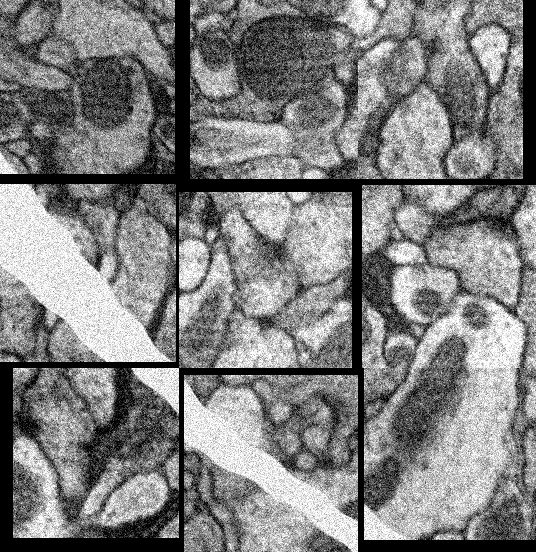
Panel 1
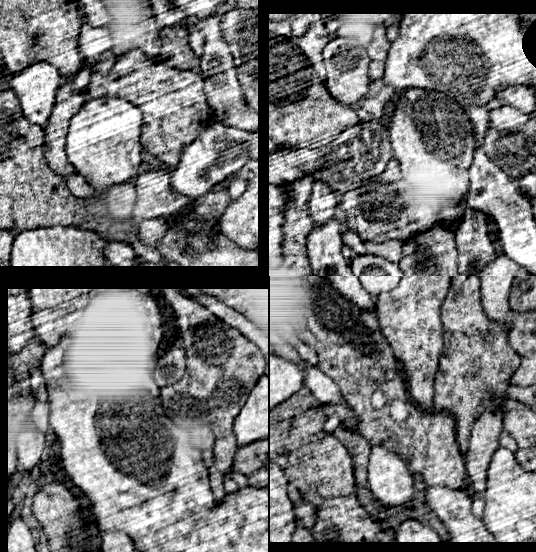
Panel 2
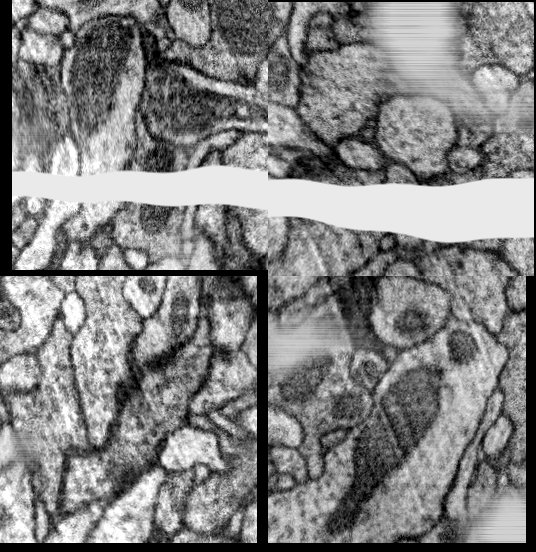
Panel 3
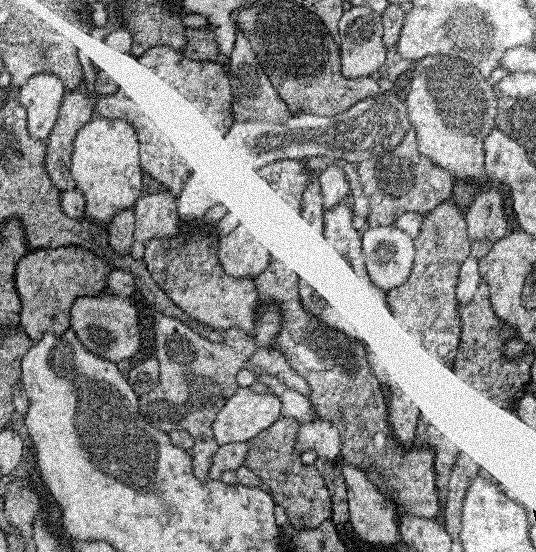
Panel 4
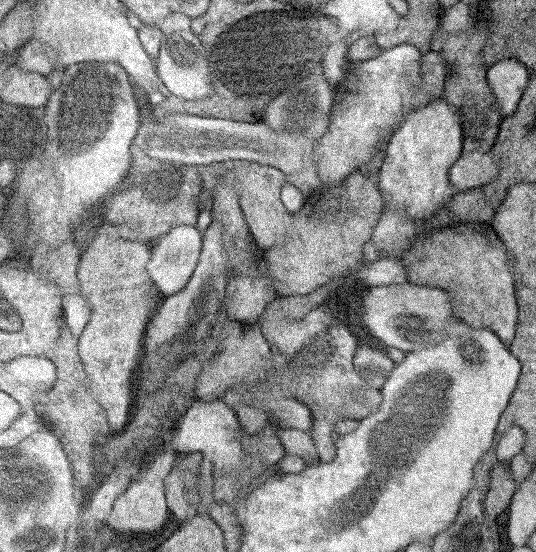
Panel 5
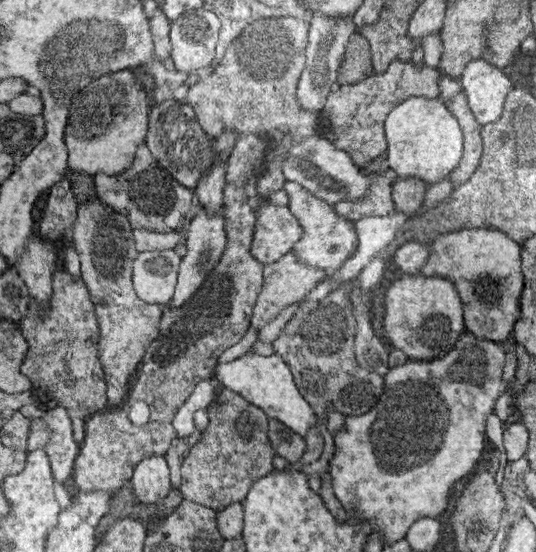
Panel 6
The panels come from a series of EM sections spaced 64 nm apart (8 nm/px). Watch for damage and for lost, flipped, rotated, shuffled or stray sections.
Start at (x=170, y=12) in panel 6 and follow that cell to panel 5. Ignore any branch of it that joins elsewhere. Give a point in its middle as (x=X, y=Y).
(x=178, y=22)

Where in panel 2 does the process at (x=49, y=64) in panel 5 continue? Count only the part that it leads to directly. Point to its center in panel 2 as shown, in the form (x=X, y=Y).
(x=520, y=97)

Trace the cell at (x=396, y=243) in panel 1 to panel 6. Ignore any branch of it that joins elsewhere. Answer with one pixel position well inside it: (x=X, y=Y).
(x=411, y=257)

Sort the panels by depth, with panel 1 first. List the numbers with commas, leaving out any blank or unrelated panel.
1, 5, 3, 4, 2, 6

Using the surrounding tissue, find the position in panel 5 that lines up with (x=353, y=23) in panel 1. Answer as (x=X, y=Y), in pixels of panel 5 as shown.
(x=346, y=17)

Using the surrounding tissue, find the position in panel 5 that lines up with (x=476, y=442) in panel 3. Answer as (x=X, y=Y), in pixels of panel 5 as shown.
(x=490, y=451)

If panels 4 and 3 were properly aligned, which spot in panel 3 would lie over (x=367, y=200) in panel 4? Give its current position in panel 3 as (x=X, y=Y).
(x=179, y=226)

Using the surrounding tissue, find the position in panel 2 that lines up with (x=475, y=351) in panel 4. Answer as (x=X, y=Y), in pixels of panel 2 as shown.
(x=462, y=356)

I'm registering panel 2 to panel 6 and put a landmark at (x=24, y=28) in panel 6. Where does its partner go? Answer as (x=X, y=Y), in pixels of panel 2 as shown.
(x=512, y=35)

